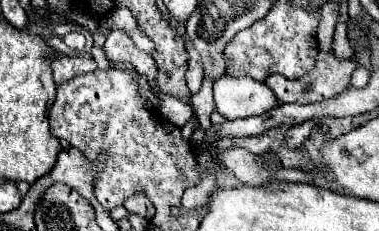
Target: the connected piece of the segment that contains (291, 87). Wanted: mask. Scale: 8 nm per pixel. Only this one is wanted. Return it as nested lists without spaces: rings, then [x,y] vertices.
[[[319,53],[317,65],[309,77],[303,77],[301,81],[289,81],[277,75],[269,75],[265,85],[275,93],[279,103],[309,105],[333,99],[343,93],[349,87],[349,79],[355,67],[355,59],[339,61],[335,55]]]

